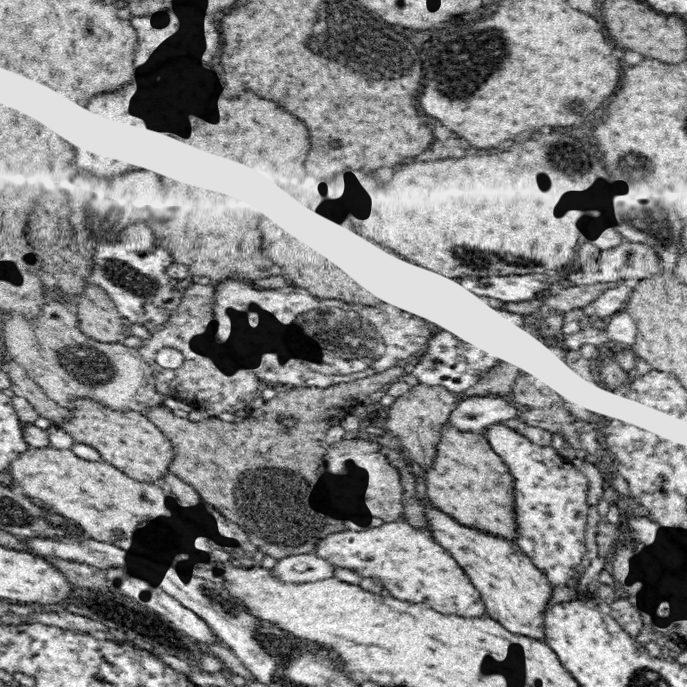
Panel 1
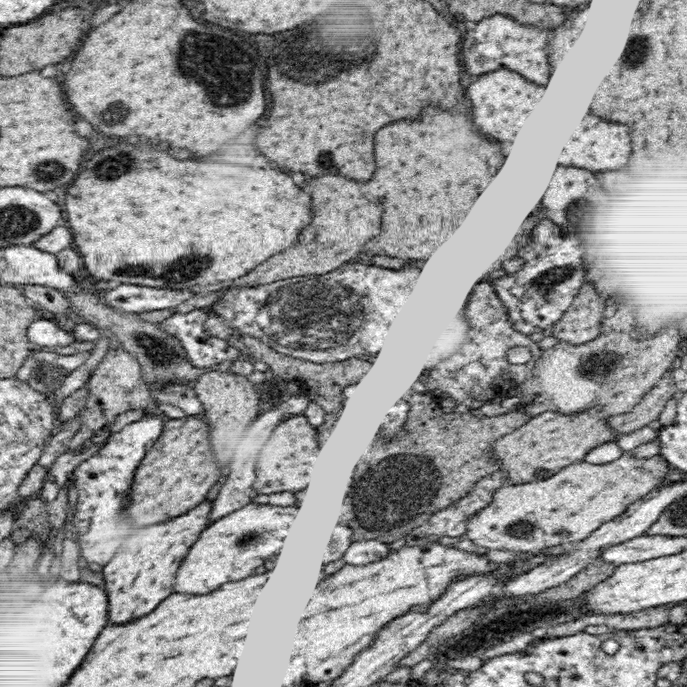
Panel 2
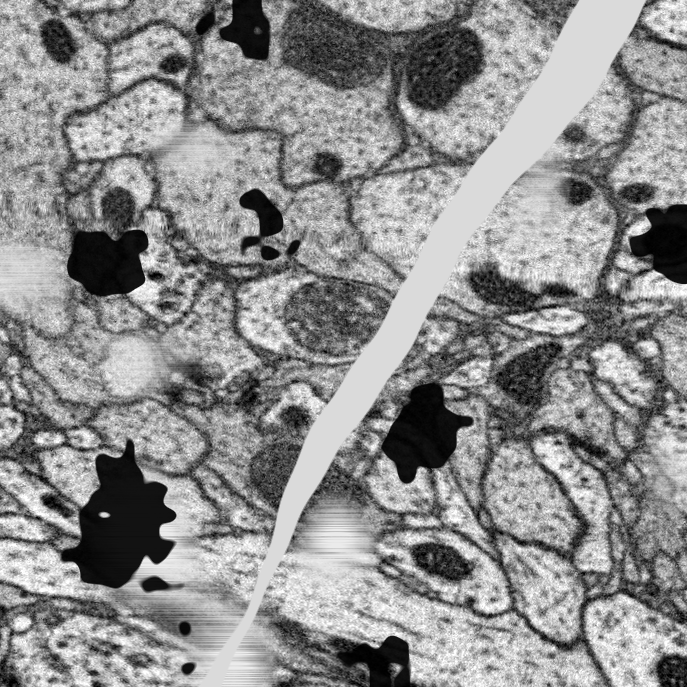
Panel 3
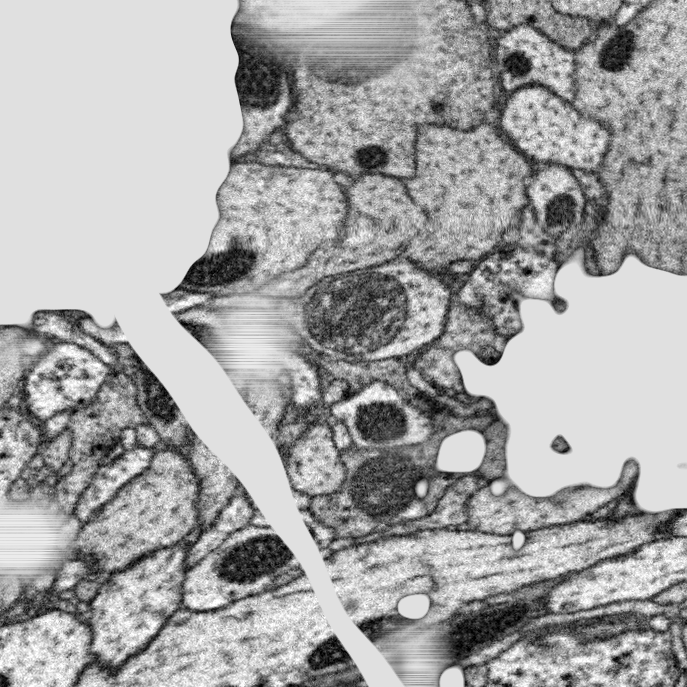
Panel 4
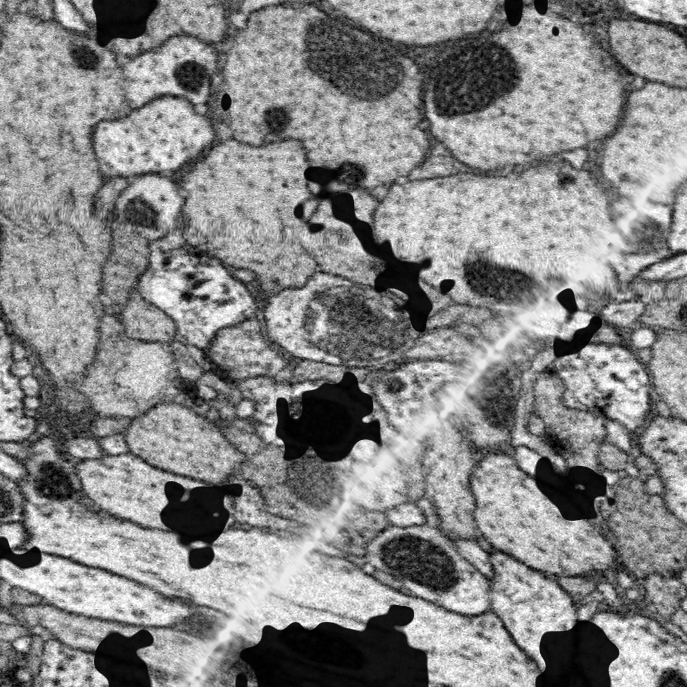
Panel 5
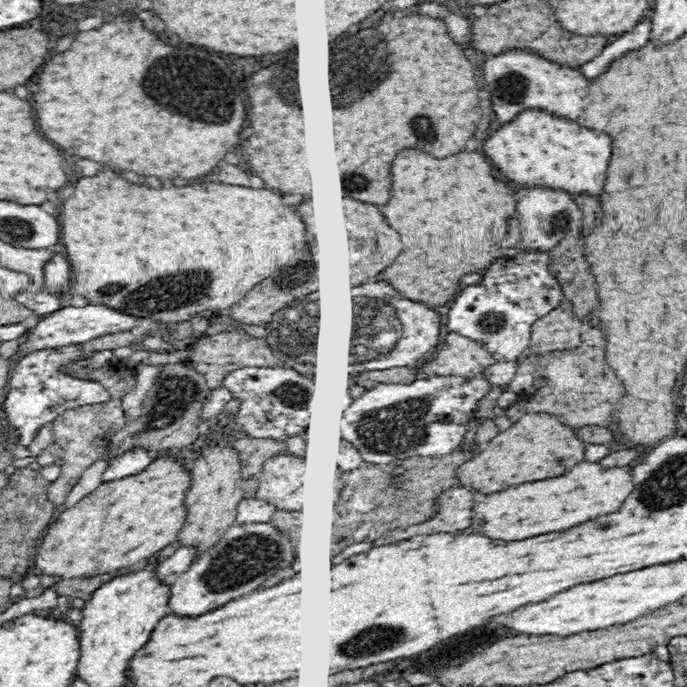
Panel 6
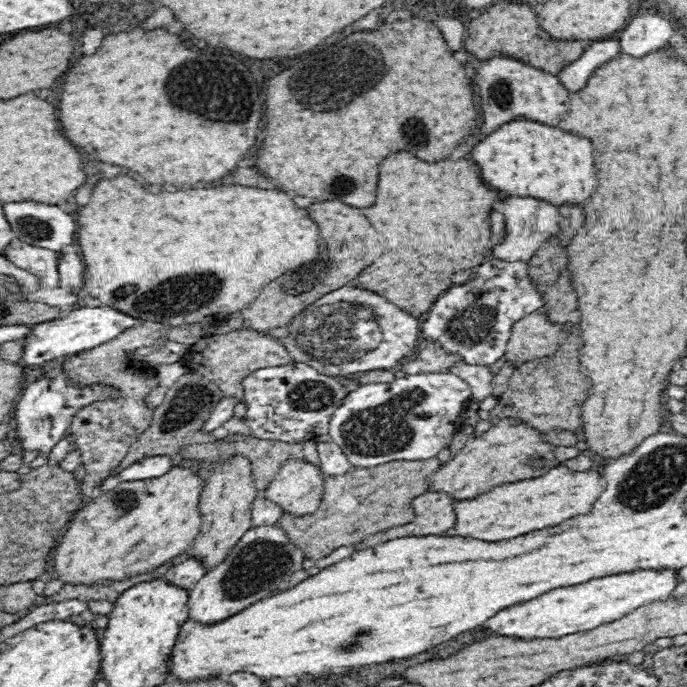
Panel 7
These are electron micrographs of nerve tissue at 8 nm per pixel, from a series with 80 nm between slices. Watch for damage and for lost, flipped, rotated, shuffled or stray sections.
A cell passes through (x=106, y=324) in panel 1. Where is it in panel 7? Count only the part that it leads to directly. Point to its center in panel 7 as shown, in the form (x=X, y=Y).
(x=531, y=338)

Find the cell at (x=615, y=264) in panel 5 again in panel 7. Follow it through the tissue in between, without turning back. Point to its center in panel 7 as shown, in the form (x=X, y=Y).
(x=43, y=263)

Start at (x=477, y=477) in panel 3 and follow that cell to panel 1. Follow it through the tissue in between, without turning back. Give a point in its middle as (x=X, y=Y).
(x=417, y=419)

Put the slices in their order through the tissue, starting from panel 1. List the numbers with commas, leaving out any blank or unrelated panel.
1, 2, 3, 4, 5, 6, 7

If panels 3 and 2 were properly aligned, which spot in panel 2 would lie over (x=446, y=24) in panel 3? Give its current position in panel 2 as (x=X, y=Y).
(x=210, y=28)

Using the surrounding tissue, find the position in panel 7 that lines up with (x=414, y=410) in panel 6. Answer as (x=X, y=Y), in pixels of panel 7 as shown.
(x=396, y=410)

